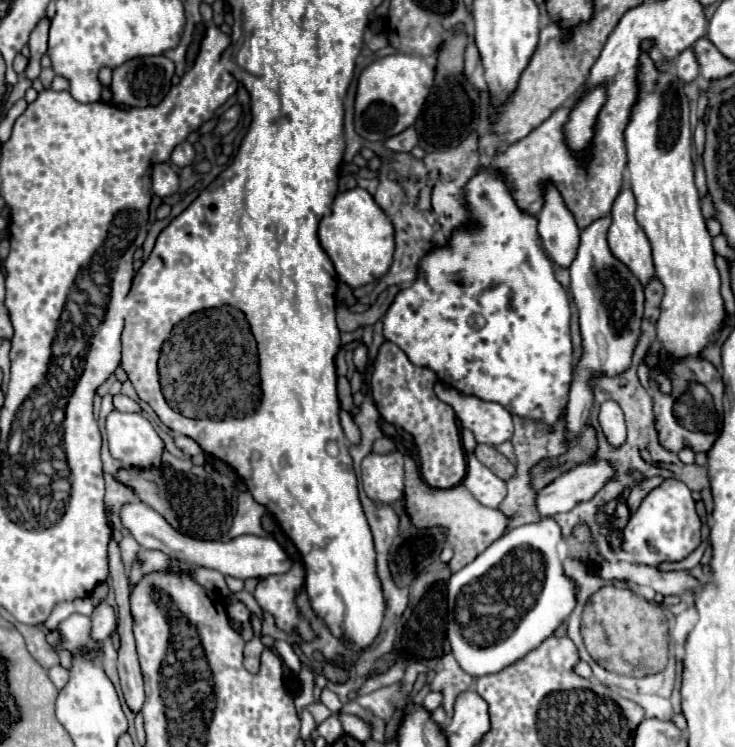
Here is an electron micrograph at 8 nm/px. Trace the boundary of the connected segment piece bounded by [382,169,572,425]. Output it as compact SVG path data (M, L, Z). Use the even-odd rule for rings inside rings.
M482 169L476 177L472 177L468 181L466 197L470 201L470 209L472 209L472 215L478 221L478 227L474 231L468 231L468 229L454 231L454 235L450 239L450 247L434 249L422 259L420 275L414 281L414 285L402 289L396 295L394 303L388 307L386 315L382 317L384 337L388 341L396 343L410 357L412 363L416 363L420 367L430 367L438 375L438 379L442 383L448 383L450 387L458 389L460 393L476 395L476 397L480 397L484 401L500 403L504 409L508 409L514 415L530 417L530 419L554 425L558 421L558 415L566 407L568 387L570 387L570 379L572 379L572 343L570 343L570 301L568 301L568 295L566 295L564 287L554 279L552 263L548 261L548 257L546 257L546 253L542 249L538 231L536 231L536 217L520 213L520 209L516 207L516 203L510 197L510 193L508 193L508 189L506 189L502 179L498 179L490 171Z

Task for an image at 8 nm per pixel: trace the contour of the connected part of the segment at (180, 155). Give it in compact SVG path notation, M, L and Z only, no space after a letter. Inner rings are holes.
M188 141L176 145L176 149L172 151L172 157L170 157L170 161L172 161L174 165L178 165L178 167L190 165L192 159L194 159L194 147L192 147Z

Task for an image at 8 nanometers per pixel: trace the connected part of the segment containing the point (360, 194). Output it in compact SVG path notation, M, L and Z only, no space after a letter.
M356 187L336 195L332 203L332 215L324 217L318 225L318 239L322 243L322 249L334 263L338 279L354 289L382 277L388 271L394 253L392 231L394 229L388 217L376 205L372 195L366 189Z

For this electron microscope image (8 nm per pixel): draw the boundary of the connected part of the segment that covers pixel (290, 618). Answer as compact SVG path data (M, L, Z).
M293 561L288 573L270 575L270 577L260 579L254 591L254 599L258 601L262 611L268 611L276 617L276 625L282 631L292 631L294 627L298 627L304 639L312 639L312 631L306 625L306 621L298 617L298 609L294 603L294 597L302 589L304 581L304 566Z

